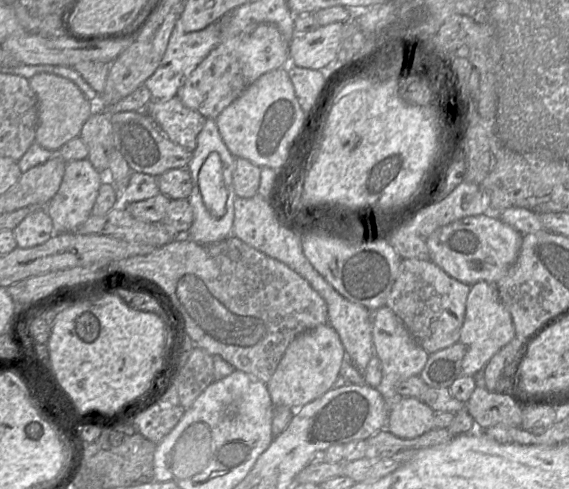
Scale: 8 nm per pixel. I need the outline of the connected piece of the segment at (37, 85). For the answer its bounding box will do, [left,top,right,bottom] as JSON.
[29,73,101,152]

